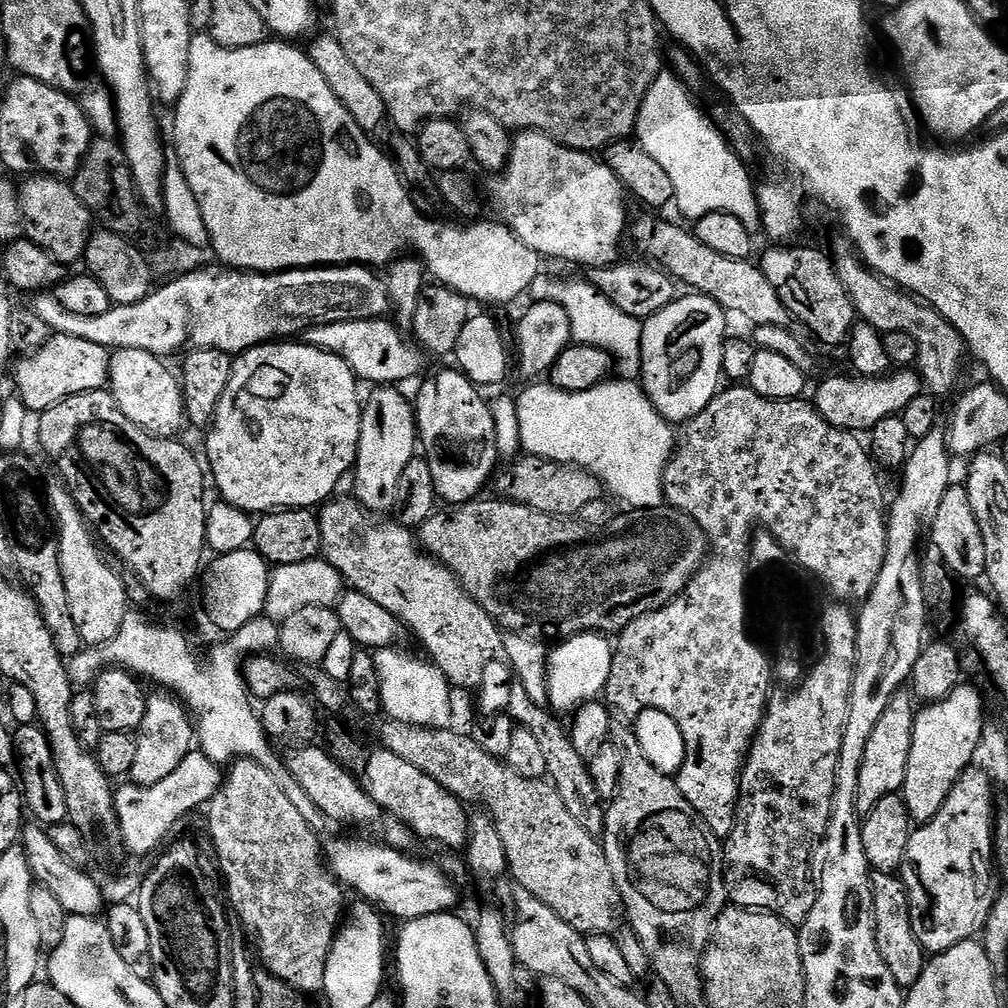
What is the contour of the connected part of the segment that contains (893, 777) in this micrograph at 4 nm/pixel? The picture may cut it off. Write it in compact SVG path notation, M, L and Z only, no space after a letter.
M898 694L890 702L890 706L886 706L878 726L874 726L874 734L870 734L866 755L862 758L862 774L858 774L856 809L862 814L874 810L874 806L878 806L882 798L897 795L903 789L906 782L906 766L910 762L910 746L914 742L917 711L917 705L911 695Z

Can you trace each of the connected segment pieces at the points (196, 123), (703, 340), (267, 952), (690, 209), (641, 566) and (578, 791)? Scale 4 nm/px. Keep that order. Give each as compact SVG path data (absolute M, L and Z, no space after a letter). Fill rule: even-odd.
M196 34L193 35L190 42L190 78L186 82L186 94L182 94L180 103L175 105L176 112L176 156L175 159L180 165L180 169L186 174L186 182L190 182L190 190L194 190L194 198L198 198L198 206L202 210L202 218L206 222L206 230L210 241L211 251L216 251L216 256L221 265L229 268L239 268L246 272L287 272L290 268L318 268L321 266L339 266L342 264L362 264L365 266L380 266L376 264L384 264L388 266L393 263L405 251L404 248L412 240L411 251L415 253L419 259L423 260L427 275L432 276L433 281L439 282L443 287L452 288L458 294L468 297L473 302L481 300L484 304L508 304L511 300L516 300L521 295L527 293L528 288L534 282L534 278L538 278L542 274L542 257L534 250L530 250L523 242L518 239L515 234L509 230L508 225L503 222L495 222L496 224L476 224L480 222L472 222L469 228L463 228L460 224L439 224L436 218L418 218L414 202L412 201L413 193L410 191L409 185L402 179L395 163L390 159L389 153L384 152L375 144L373 137L362 130L362 126L358 126L358 122L354 120L350 114L350 110L346 110L346 106L342 106L342 102L338 102L338 94L334 94L334 90L330 90L330 82L326 82L326 78L322 78L322 74L318 70L318 66L314 66L314 62L308 57L307 51L300 52L288 42L276 42L280 44L272 44L273 42L265 42L258 46L250 46L249 48L223 48L218 46L218 42L212 40L211 35Z
M699 294L684 295L643 321L642 330L643 390L664 419L676 426L702 414L721 391L722 350L729 335L729 317L722 305Z
M235 761L227 769L226 783L206 806L208 836L220 859L220 870L224 874L223 887L224 884L228 887L227 903L234 916L236 911L241 926L252 935L255 955L259 963L261 960L268 967L265 968L267 975L276 976L283 984L288 984L301 994L320 994L324 991L326 958L346 912L346 892L328 870L322 840L320 844L316 837L317 829L308 824L302 814L298 814L294 802L286 798L280 783L276 774L258 766L258 762Z
M661 71L650 86L638 114L634 133L641 148L670 174L674 182L674 208L689 222L706 218L706 214L734 214L754 234L762 228L758 188L740 156L728 145L728 140L716 129L716 124L696 105L689 85L675 71Z
M477 498L468 504L461 504L451 510L444 510L448 512L437 511L426 523L420 525L418 543L427 555L452 569L452 573L460 579L460 585L471 594L474 602L478 602L478 606L482 606L482 610L486 610L486 614L490 614L490 618L500 629L505 633L516 633L519 636L527 637L529 640L563 642L569 636L581 636L584 632L623 633L624 628L630 626L630 622L634 622L651 612L662 610L675 596L682 595L688 583L700 573L700 568L707 560L710 551L708 536L702 530L702 526L698 526L698 522L694 522L694 518L690 518L682 510L671 506L628 510L625 511L625 516L624 513L617 515L616 520L610 522L610 526L599 530L582 530L582 525L576 518L542 514L538 510L527 508L525 504L518 504L515 500L507 498L501 498L501 500L484 499Z
M507 661L492 662L486 666L478 695L480 695L480 710L488 716L487 718L505 709L507 715L512 717L519 727L530 730L534 738L541 743L541 751L546 757L547 777L562 795L566 810L581 823L584 830L592 835L599 835L606 808L598 790L594 787L593 776L588 772L587 761L576 751L571 733L558 720L560 718L551 709L536 704L530 698L524 684ZM505 705L506 708L503 708Z

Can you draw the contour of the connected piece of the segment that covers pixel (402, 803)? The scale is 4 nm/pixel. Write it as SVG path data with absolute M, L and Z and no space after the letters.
M379 746L373 748L364 760L364 773L358 776L364 792L370 794L388 816L401 820L421 841L433 840L444 848L463 849L468 843L470 816L467 811L464 813L462 801L434 782L430 774L422 774L422 770L410 766L410 762L402 762L398 754L390 754Z

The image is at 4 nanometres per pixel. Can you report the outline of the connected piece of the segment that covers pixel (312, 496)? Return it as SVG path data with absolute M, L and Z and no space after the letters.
M269 342L259 344L259 346L251 348L248 352L239 353L232 365L230 386L226 390L226 394L222 394L222 402L218 402L214 427L207 433L207 436L209 436L206 464L210 469L211 479L212 476L216 479L216 488L220 491L219 499L225 504L238 506L249 514L279 512L285 508L307 508L312 510L333 499L338 478L341 478L342 474L353 471L356 455L358 454L360 427L364 417L359 387L361 388L361 385L358 383L356 375L350 370L350 366L346 361L338 358L338 354L330 354L326 350L315 348L303 342Z

